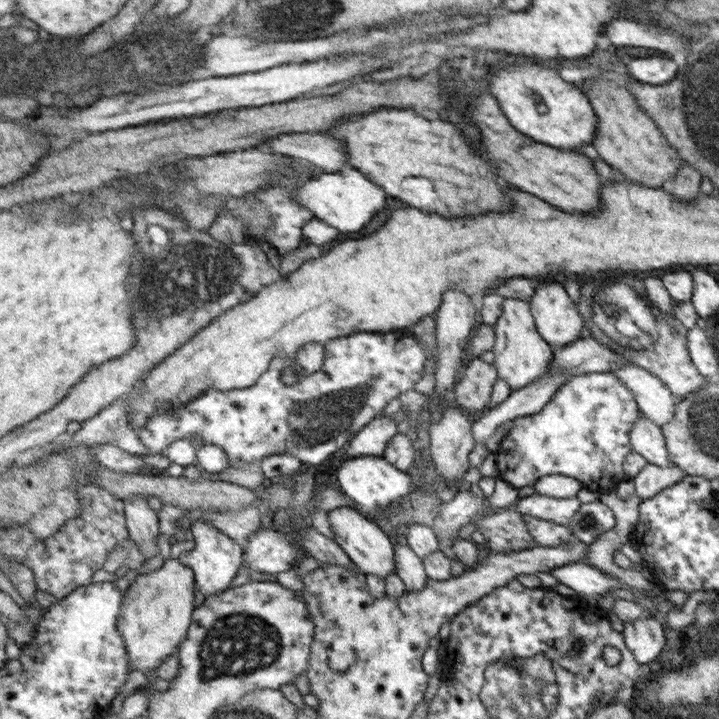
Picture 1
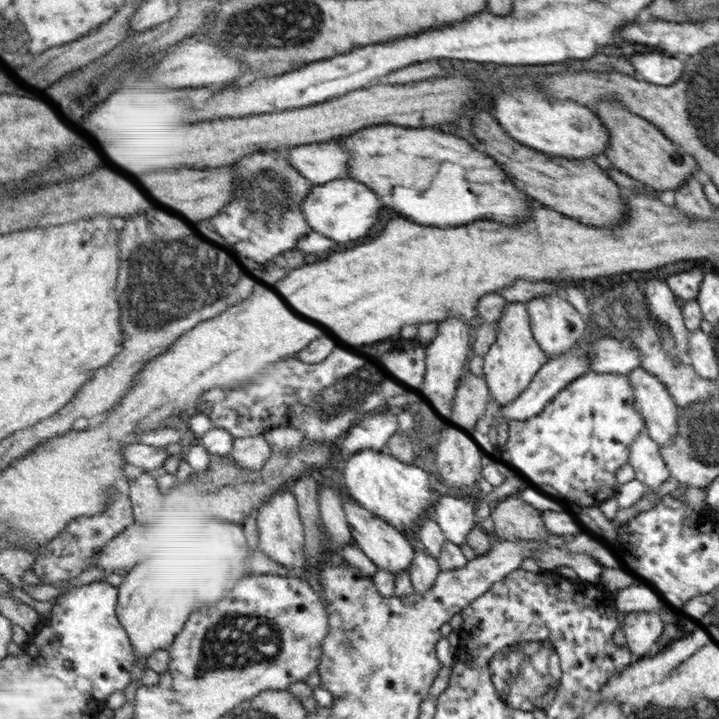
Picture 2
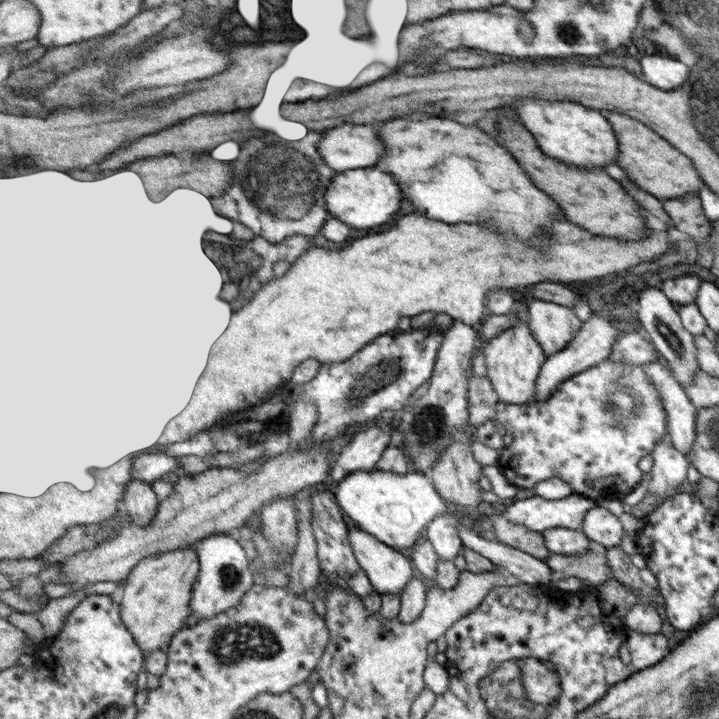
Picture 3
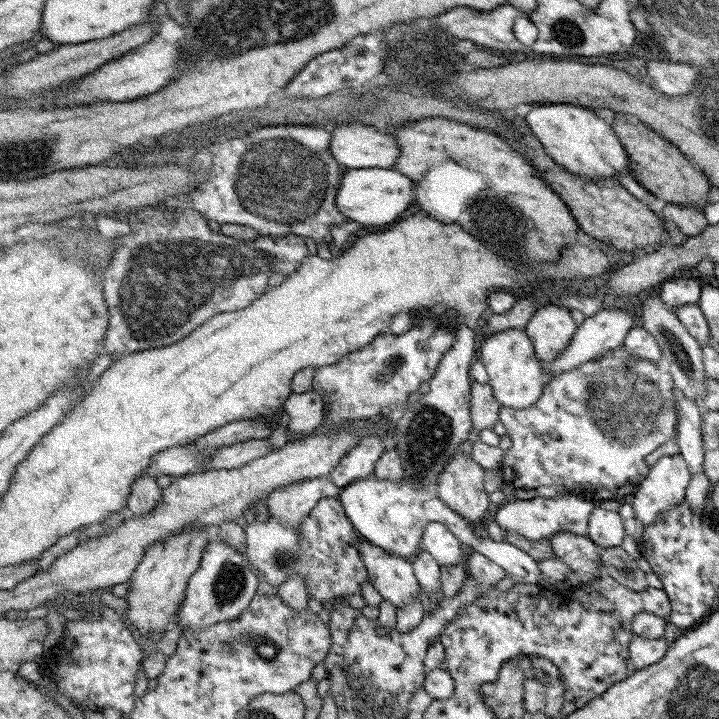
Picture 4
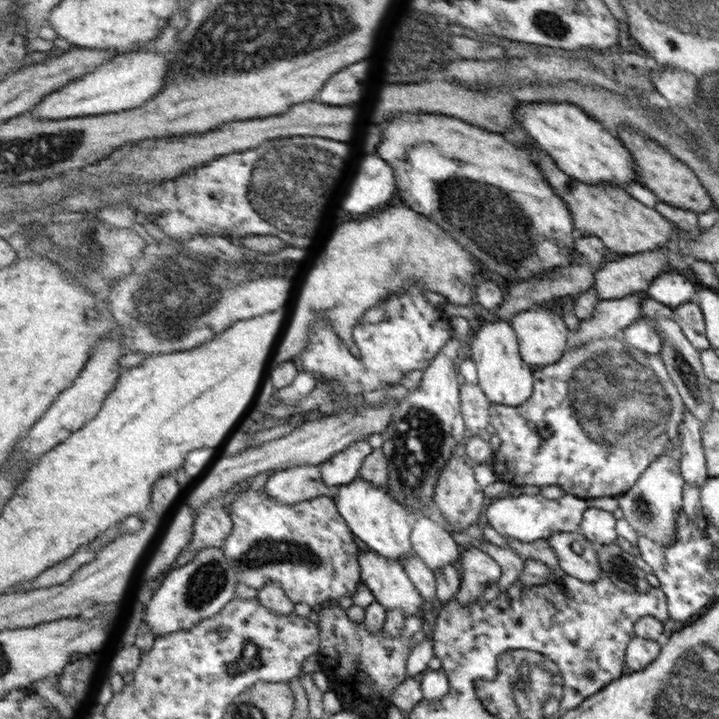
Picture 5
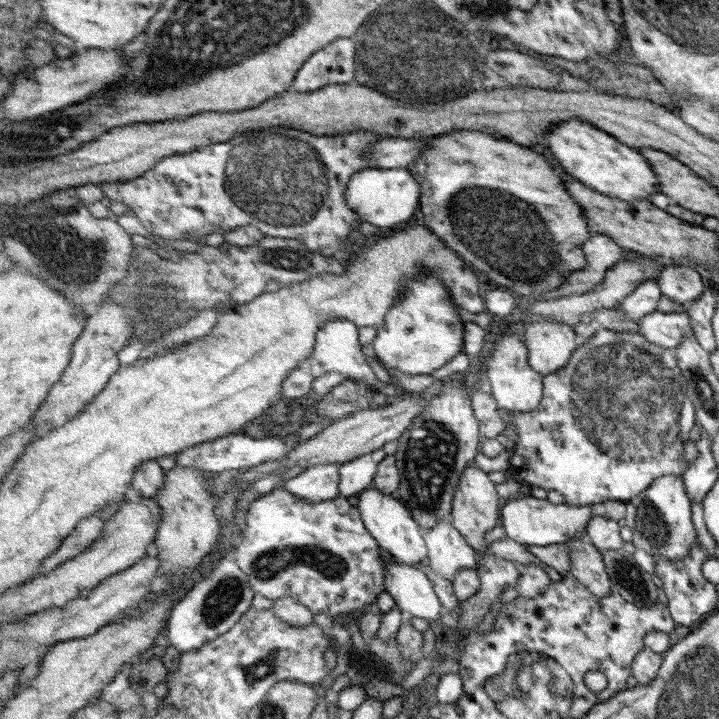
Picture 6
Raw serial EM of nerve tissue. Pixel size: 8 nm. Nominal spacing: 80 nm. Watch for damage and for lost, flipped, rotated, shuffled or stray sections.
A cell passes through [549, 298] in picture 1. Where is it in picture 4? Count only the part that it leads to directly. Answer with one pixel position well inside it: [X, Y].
[550, 330]

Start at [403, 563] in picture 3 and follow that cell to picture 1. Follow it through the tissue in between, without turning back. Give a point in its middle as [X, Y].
[371, 549]

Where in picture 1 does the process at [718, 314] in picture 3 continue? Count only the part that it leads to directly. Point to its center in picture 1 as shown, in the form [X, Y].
[709, 295]

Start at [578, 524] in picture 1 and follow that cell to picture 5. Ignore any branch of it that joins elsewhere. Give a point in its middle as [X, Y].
[598, 526]

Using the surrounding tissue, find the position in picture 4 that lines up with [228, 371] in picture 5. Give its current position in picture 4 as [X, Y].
[214, 364]

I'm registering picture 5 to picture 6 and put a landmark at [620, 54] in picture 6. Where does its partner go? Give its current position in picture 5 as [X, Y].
[609, 40]

